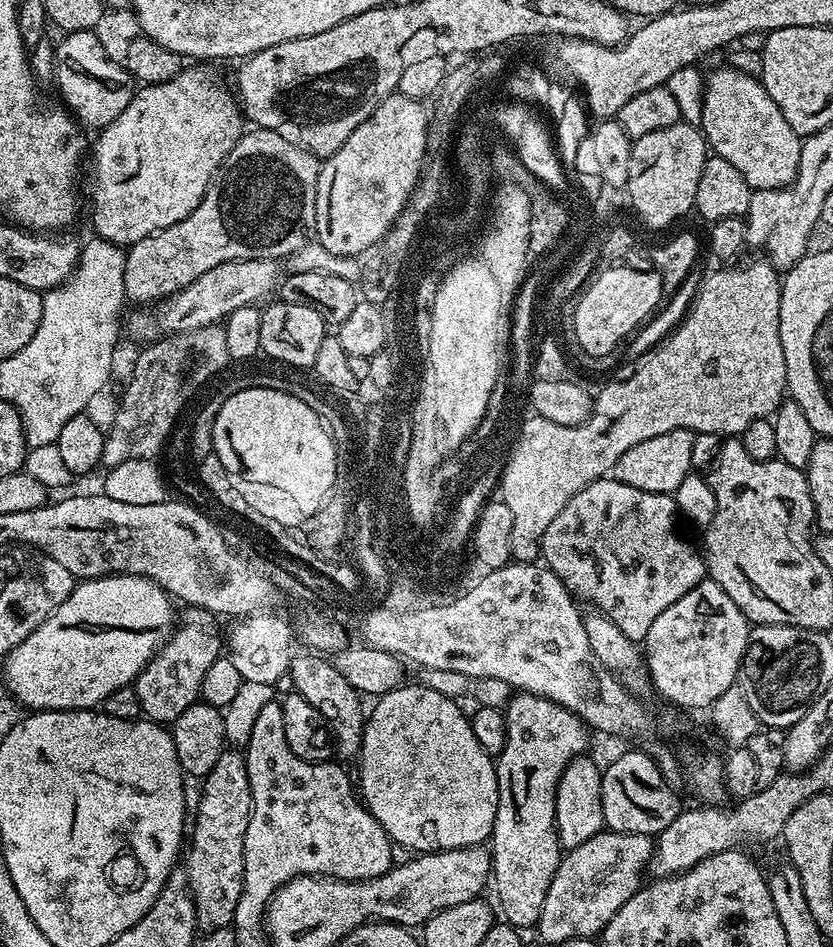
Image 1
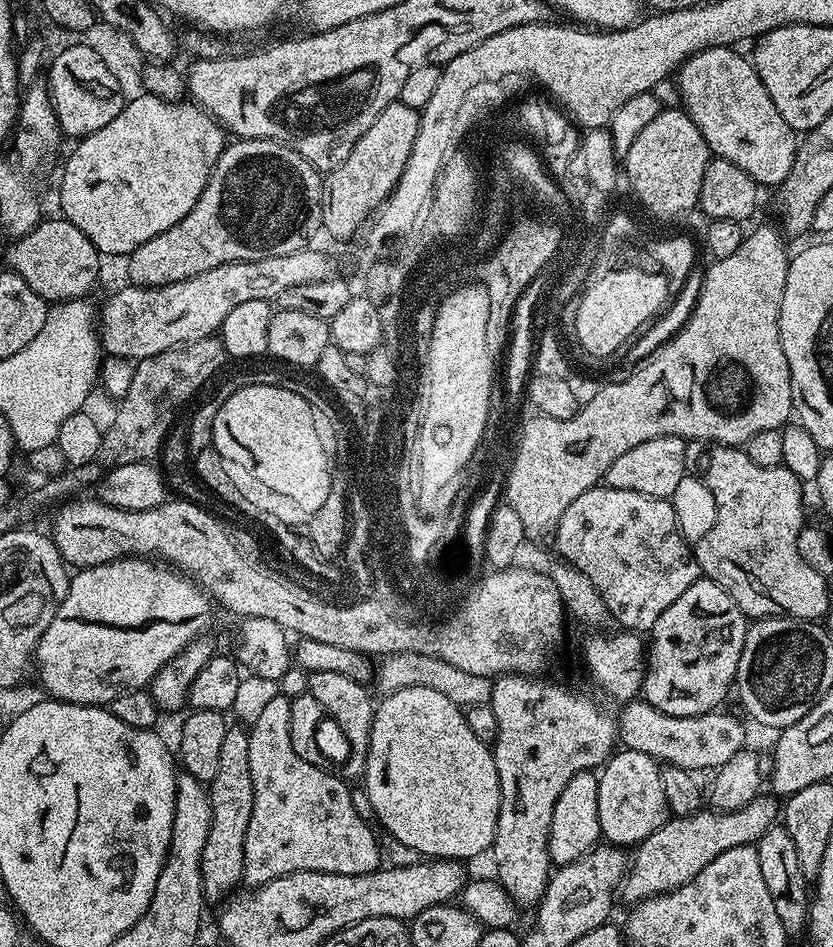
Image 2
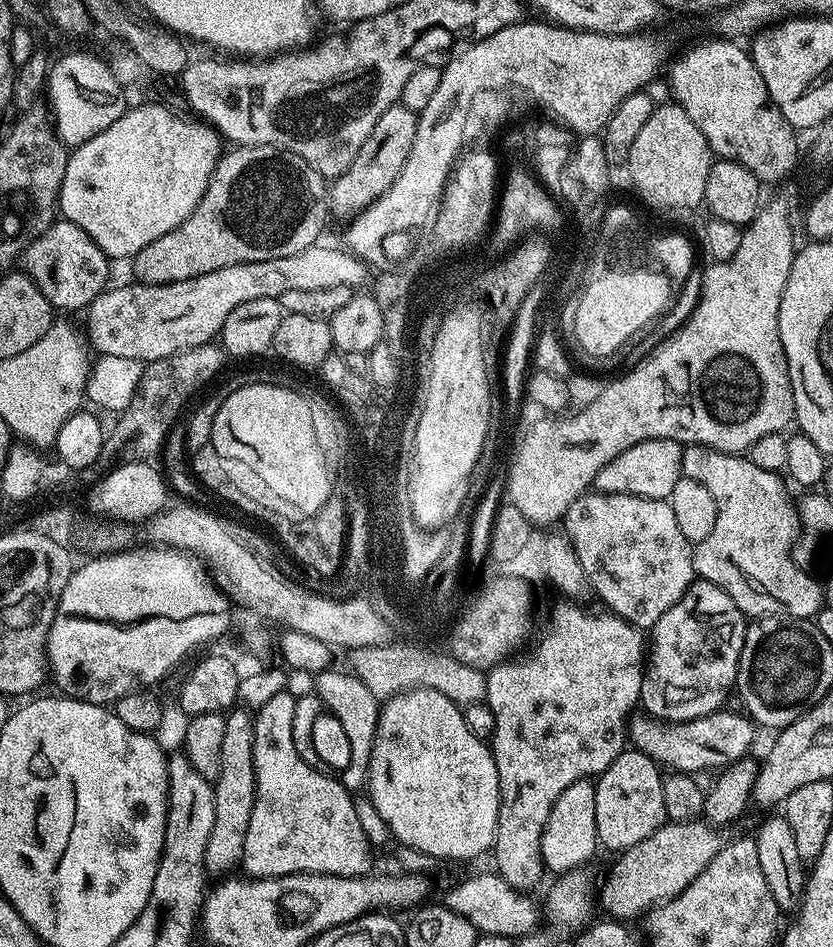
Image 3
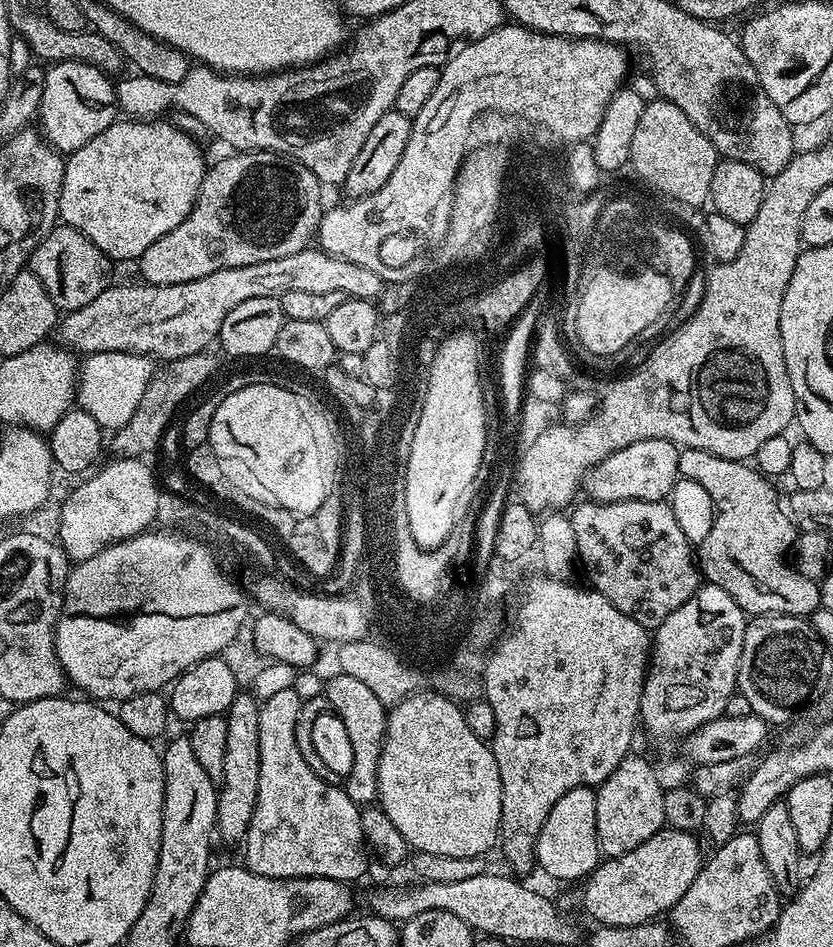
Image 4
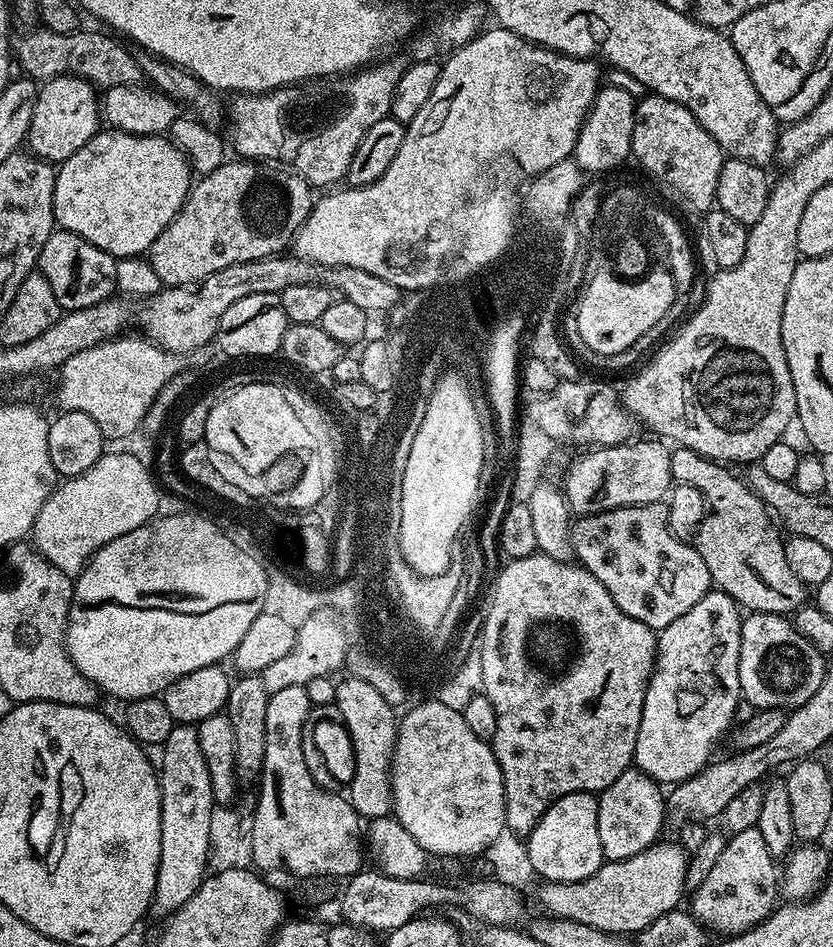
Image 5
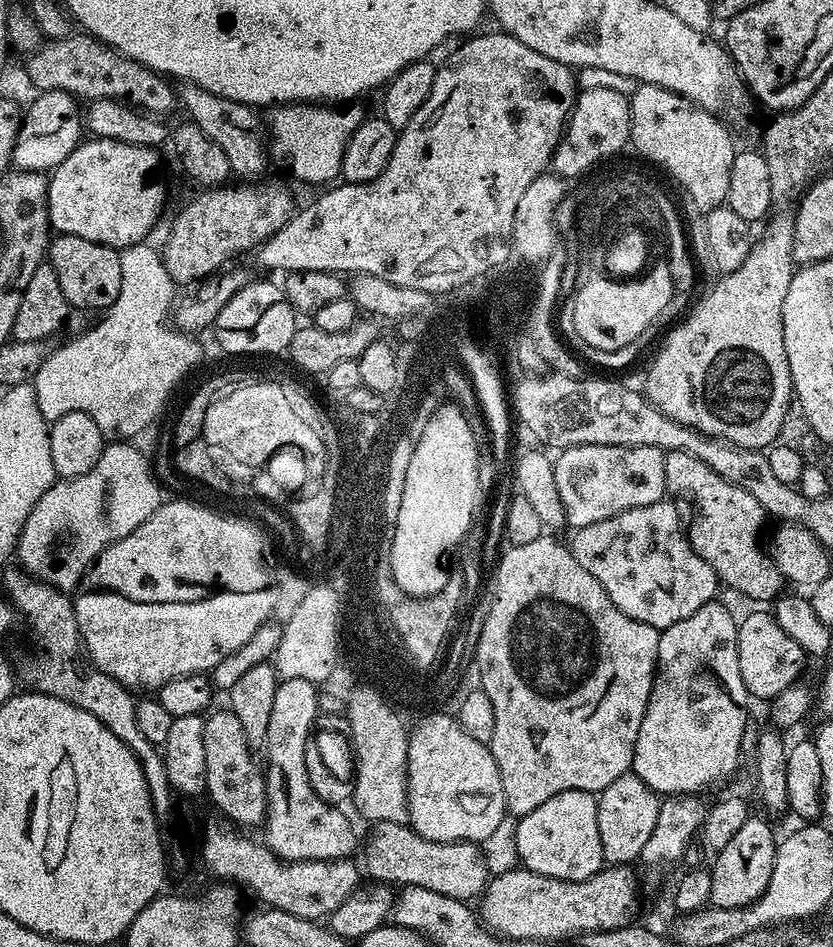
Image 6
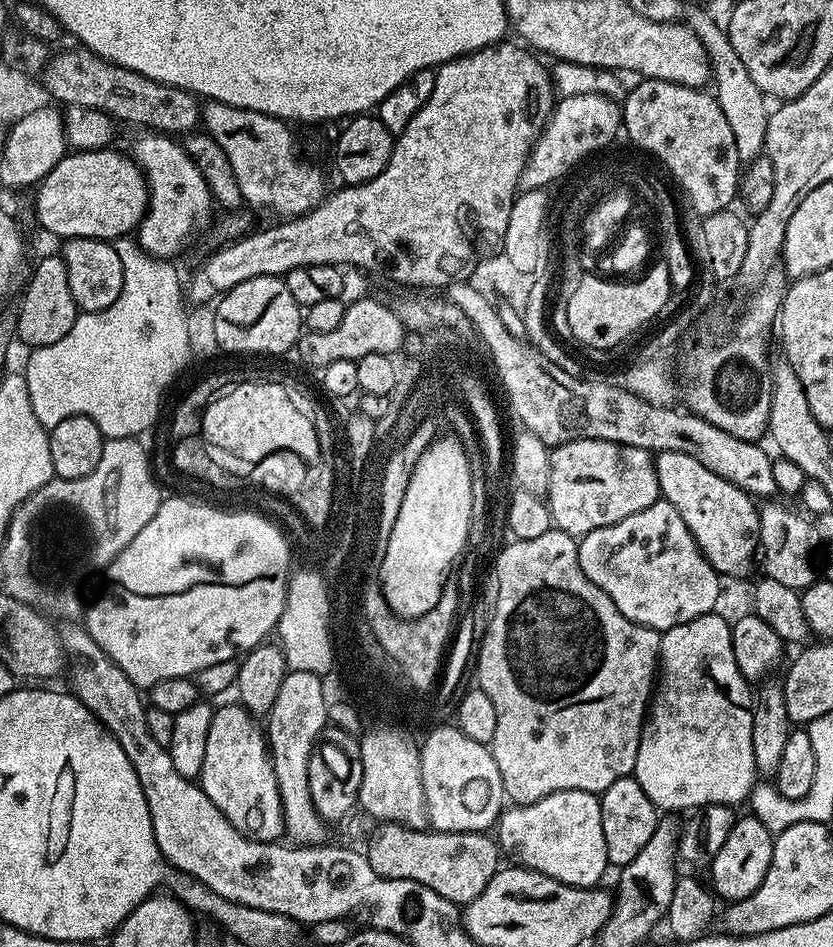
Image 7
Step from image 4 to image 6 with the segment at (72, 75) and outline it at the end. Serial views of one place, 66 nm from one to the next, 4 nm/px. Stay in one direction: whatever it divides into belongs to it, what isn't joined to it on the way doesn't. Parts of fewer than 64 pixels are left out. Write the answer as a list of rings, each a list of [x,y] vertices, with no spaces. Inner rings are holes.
[[[60,90],[39,93],[23,113],[23,124],[14,142],[13,165],[21,172],[51,173],[81,144],[80,130],[82,132],[82,108],[77,97]]]

